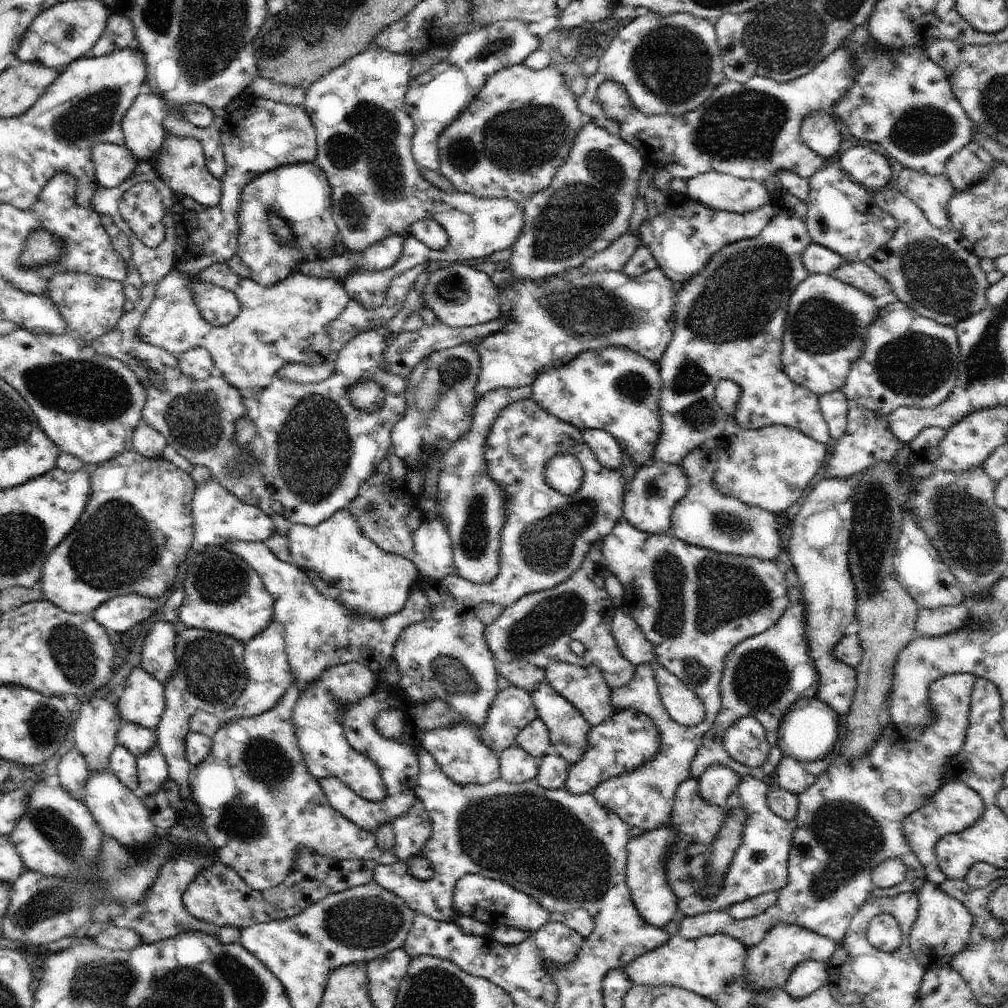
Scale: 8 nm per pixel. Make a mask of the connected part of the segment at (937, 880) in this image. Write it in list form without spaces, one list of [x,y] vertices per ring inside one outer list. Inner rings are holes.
[[[948,781],[940,787],[932,800],[924,807],[916,809],[903,820],[903,829],[906,840],[916,853],[918,860],[925,868],[928,880],[935,885],[942,884],[947,876],[942,872],[937,861],[935,846],[937,842],[946,835],[961,833],[971,827],[984,812],[985,804],[982,797],[962,781]]]

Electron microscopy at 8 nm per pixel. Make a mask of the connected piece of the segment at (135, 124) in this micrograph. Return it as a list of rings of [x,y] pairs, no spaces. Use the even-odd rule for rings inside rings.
[[[140,92],[122,121],[125,145],[140,161],[150,161],[163,146],[164,117],[174,111],[174,104],[166,103],[160,95]]]

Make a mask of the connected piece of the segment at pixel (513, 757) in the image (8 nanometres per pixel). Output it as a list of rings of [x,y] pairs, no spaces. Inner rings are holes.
[[[510,745],[499,753],[501,778],[509,783],[523,783],[536,778],[542,758],[528,754],[516,745]]]

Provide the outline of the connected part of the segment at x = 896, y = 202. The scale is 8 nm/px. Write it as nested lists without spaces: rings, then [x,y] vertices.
[[[884,188],[882,191],[877,190],[873,197],[874,202],[882,210],[895,218],[896,230],[894,236],[876,253],[868,257],[865,263],[873,271],[876,271],[876,274],[889,282],[897,300],[905,302],[922,316],[954,328],[960,321],[970,318],[975,312],[982,310],[986,304],[986,291],[990,284],[986,281],[986,273],[980,269],[980,259],[973,253],[974,246],[962,236],[961,232],[953,228],[932,226],[920,207],[898,189]]]

